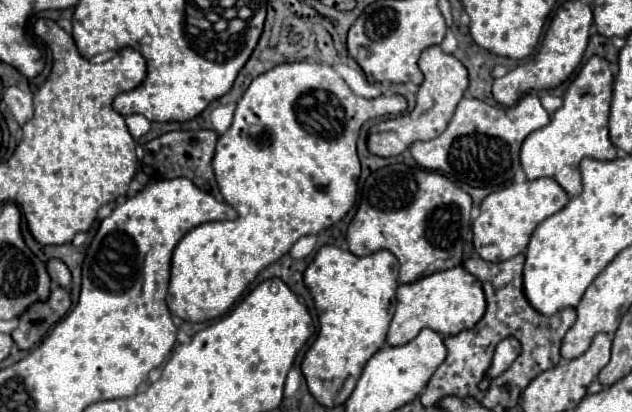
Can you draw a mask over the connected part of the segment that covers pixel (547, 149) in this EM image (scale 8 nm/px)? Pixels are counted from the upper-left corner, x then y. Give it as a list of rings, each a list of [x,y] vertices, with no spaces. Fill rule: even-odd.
[[[590,57],[580,73],[574,77],[570,87],[564,93],[564,105],[552,115],[550,123],[534,133],[530,133],[522,145],[522,169],[528,179],[550,177],[554,179],[570,197],[580,195],[581,178],[576,178],[576,171],[584,157],[592,159],[614,159],[616,147],[608,135],[608,115],[612,99],[612,71],[606,59]]]

